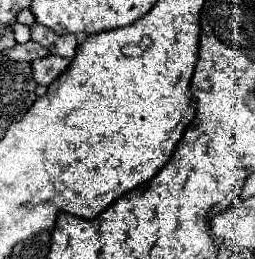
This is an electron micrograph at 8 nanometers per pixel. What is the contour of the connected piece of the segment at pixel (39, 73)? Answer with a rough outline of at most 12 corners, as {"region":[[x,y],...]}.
{"region":[[47,56],[33,62],[33,80],[49,86],[69,58]]}

